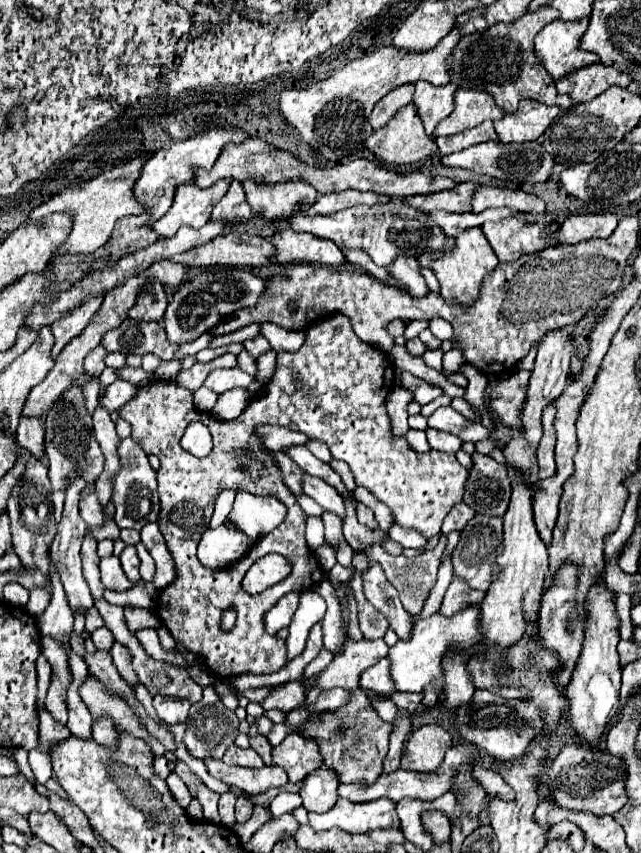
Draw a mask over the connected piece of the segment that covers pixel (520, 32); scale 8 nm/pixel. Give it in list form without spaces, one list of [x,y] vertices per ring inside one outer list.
[[[543,5],[535,13],[525,13],[511,23],[497,23],[483,33],[463,35],[451,59],[453,85],[463,89],[483,89],[491,93],[495,103],[507,113],[515,111],[523,99],[535,99],[543,105],[557,105],[561,109],[575,107],[569,95],[557,93],[551,75],[543,69],[543,65],[539,65],[539,57],[535,57],[535,35],[555,19],[559,19],[559,11],[551,5]]]

